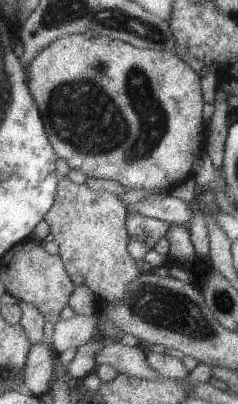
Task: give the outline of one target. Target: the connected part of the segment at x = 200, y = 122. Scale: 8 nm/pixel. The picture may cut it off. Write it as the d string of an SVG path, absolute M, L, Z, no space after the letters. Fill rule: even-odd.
M71 33L46 46L29 66L29 86L33 90L33 98L41 106L41 114L45 114L45 128L49 130L49 138L53 142L59 157L64 159L68 166L79 168L87 177L116 180L127 190L145 189L148 191L169 190L192 178L193 164L201 152L205 152L209 131L208 120L204 117L205 100L201 88L201 75L184 58L175 51L158 51L155 49L140 49L128 42L94 34L87 38L84 33Z

